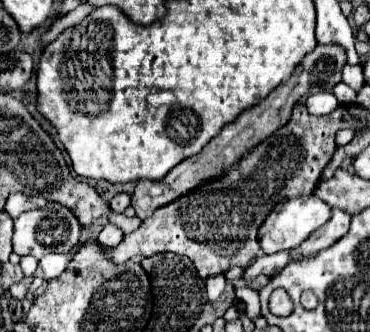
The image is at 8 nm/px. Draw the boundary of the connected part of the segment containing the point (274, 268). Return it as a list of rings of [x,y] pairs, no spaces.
[[[282,251],[282,253],[276,253],[276,255],[260,255],[256,257],[250,267],[246,267],[244,271],[244,279],[250,281],[252,277],[258,277],[258,275],[276,275],[280,269],[284,269],[288,265],[290,257],[288,257],[288,251]]]

